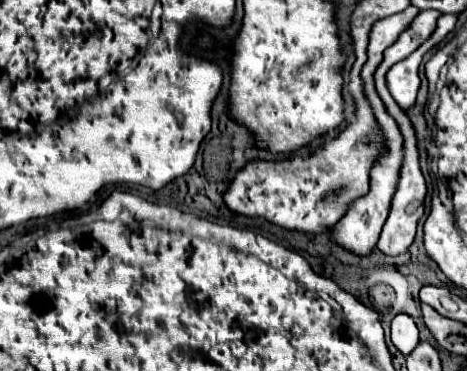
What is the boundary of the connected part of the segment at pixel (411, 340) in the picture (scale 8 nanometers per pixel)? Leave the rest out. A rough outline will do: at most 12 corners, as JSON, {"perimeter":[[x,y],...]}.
{"perimeter":[[400,313],[392,319],[392,343],[402,355],[416,349],[418,327]]}

